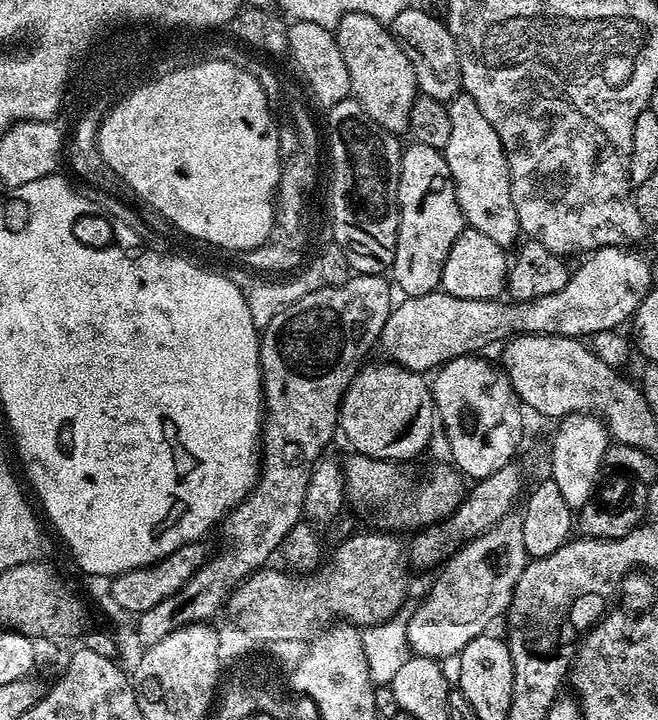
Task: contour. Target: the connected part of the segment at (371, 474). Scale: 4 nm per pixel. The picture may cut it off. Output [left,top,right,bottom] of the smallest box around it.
[343,454,466,530]

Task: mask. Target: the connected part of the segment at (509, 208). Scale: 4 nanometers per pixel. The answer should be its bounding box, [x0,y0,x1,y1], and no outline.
[442,94,522,249]

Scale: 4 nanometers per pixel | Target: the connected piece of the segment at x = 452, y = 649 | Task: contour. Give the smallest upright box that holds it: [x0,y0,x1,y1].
[408,514,530,658]

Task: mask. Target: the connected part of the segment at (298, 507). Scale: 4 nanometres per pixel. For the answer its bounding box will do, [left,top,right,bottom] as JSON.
[135,274,394,648]

